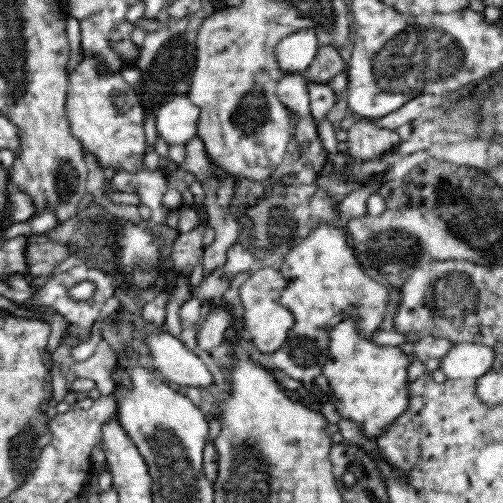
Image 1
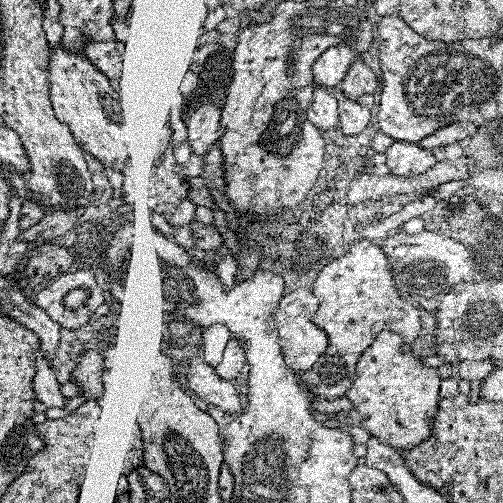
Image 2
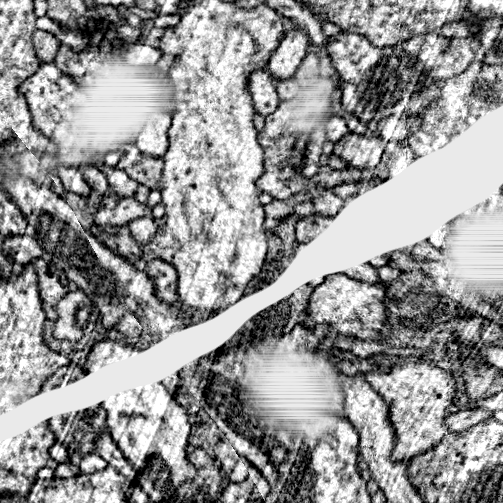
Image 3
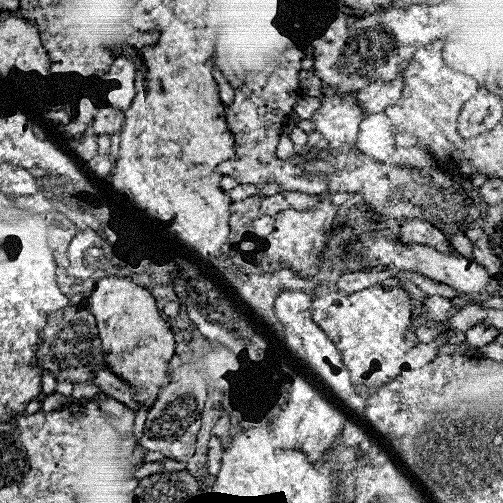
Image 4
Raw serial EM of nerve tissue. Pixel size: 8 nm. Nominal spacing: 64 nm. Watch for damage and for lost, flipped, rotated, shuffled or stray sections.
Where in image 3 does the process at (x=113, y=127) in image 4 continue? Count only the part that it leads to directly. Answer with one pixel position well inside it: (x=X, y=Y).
(x=148, y=172)

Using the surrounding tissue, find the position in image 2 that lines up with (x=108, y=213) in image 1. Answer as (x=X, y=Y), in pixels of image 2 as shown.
(x=113, y=224)

